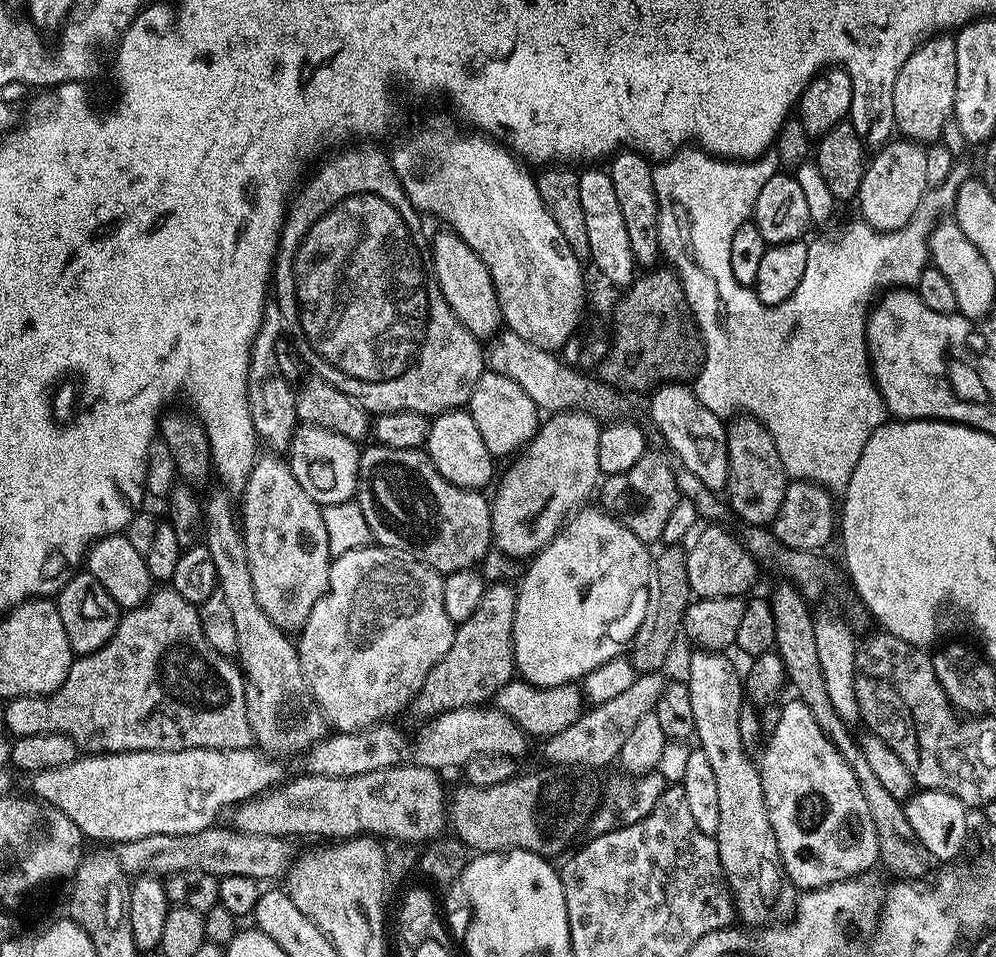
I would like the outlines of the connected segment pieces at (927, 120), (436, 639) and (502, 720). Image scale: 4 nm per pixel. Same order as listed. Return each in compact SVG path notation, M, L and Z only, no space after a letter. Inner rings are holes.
M933 34L917 44L916 48L906 58L902 70L898 70L898 78L892 91L891 119L896 119L900 127L899 135L917 142L936 142L940 140L942 130L949 127L954 113L954 94L958 82L958 58L956 57L956 38L952 34Z
M369 546L350 550L346 554L335 557L332 561L328 588L318 598L314 610L310 610L310 618L304 623L304 627L299 629L298 651L300 654L300 665L304 671L304 677L308 683L308 689L312 692L317 706L324 714L324 719L329 725L333 724L336 732L358 732L361 728L373 727L385 718L392 718L399 708L404 708L413 703L416 695L422 690L424 679L434 670L434 666L450 650L454 642L454 634L457 625L452 623L450 614L446 614L446 606L442 606L442 576L435 572L428 564L422 563L418 558L414 558L408 552L394 550L393 548L382 548L379 546Z
M477 706L475 708L459 708L449 712L441 712L433 716L428 724L416 736L412 744L411 763L423 768L459 769L474 754L506 754L513 758L528 748L529 737L512 721L510 717L494 706Z

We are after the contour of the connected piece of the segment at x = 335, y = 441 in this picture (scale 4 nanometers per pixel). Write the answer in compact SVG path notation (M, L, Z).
M305 424L297 427L292 436L292 445L286 450L286 459L292 469L298 486L314 498L318 505L337 504L353 499L360 482L360 453L357 441L342 434L321 428L319 424Z

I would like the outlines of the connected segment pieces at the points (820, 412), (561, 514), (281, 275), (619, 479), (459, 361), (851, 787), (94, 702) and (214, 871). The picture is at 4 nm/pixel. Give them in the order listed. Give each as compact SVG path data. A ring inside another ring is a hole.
M685 146L669 156L667 160L661 160L653 167L654 194L658 198L658 206L660 207L660 217L658 218L660 246L663 255L666 258L668 256L670 260L668 262L674 267L676 274L684 284L688 311L695 316L696 325L700 328L700 335L704 338L704 369L694 381L694 391L698 402L702 402L702 406L706 406L706 410L710 410L721 418L728 418L733 414L747 414L753 416L755 420L761 420L766 426L766 430L774 438L774 446L778 446L778 454L784 463L784 470L791 479L812 480L829 490L847 488L850 474L854 474L854 466L858 466L858 458L862 458L862 450L866 446L866 442L870 442L870 434L874 434L874 430L878 430L880 425L885 423L884 399L872 376L872 365L868 358L868 313L877 297L888 290L883 290L883 288L888 288L891 284L915 286L922 270L929 267L928 239L931 238L932 231L936 229L937 224L941 223L942 216L940 214L946 208L951 209L955 205L956 195L962 182L973 179L974 176L971 162L960 159L964 158L953 159L943 182L938 182L938 186L928 188L926 194L922 194L922 202L918 202L918 210L914 210L914 218L910 218L910 222L906 226L893 232L879 232L877 228L871 228L869 224L857 222L845 230L840 240L811 241L806 258L806 274L802 274L802 282L798 282L798 290L794 290L794 294L790 294L790 298L786 298L786 302L781 304L763 304L756 296L755 291L739 284L734 278L734 270L730 270L730 242L734 238L734 230L738 230L738 226L749 223L758 202L758 194L762 194L762 186L766 186L766 182L770 182L770 178L777 175L778 169L781 167L775 151L769 150L762 156L743 160L714 156L700 146Z
M565 410L553 412L541 423L536 437L523 451L524 458L517 462L504 476L496 497L491 497L492 538L497 549L513 558L531 558L547 546L564 527L566 521L585 503L588 495L597 491L602 480L598 466L598 440L601 421L592 417L588 410Z
M352 148L349 152L340 152L337 156L332 156L312 177L308 180L308 185L295 193L290 207L284 217L284 228L280 231L280 246L276 254L274 268L274 288L279 292L288 292L288 268L286 262L292 256L292 242L305 242L304 228L311 228L318 222L324 212L328 209L328 204L333 204L332 200L342 202L340 192L352 192L356 188L356 180L360 180L360 188L372 188L372 192L384 192L404 216L408 216L408 224L416 224L422 220L422 214L410 202L410 198L404 193L404 188L400 185L400 180L392 168L392 162L387 151L380 148Z
M655 450L645 452L638 462L634 462L634 466L630 466L630 470L607 477L598 492L598 496L604 499L603 507L649 546L661 539L670 514L681 500L680 487L676 481L677 469L668 465L669 457L665 456Z
M436 283L427 285L427 296L425 340L428 348L424 348L424 360L420 360L420 368L416 368L416 372L408 372L408 376L404 376L404 380L396 380L396 384L356 384L356 380L344 380L340 372L332 372L331 368L322 368L320 377L330 382L330 386L334 386L336 390L340 390L342 386L342 394L346 394L351 400L357 400L369 414L417 412L435 418L441 412L463 409L470 394L474 394L478 378L486 371L486 352L476 335L466 330L454 310L450 310Z
M789 699L788 705L780 708L780 717L778 718L778 726L770 729L772 736L763 745L764 757L759 757L758 767L760 777L762 778L762 794L766 802L766 810L770 816L770 826L774 830L774 838L780 847L780 860L784 864L784 872L787 873L789 880L800 890L811 890L813 888L824 888L827 884L836 884L840 880L851 880L859 877L873 863L879 861L880 851L878 850L878 834L874 830L874 822L870 818L870 809L866 806L866 798L862 798L862 790L858 786L858 774L854 770L850 770L850 766L842 758L842 754L838 754L838 750L830 742L830 738L826 734L822 734L822 726L818 726L818 722L814 722L814 714L810 714L810 709L801 702L801 700Z
M160 586L149 595L143 604L136 608L129 608L121 615L120 624L116 632L98 650L94 650L85 656L76 656L73 659L70 670L62 682L62 686L56 692L50 692L46 696L17 696L9 699L4 708L4 724L12 731L13 737L29 736L30 734L46 734L47 732L61 732L70 738L74 738L77 749L88 754L115 754L117 752L181 752L191 748L217 748L226 750L238 750L239 748L251 748L254 741L250 722L246 714L246 690L244 689L244 673L235 659L223 656L210 642L206 642L206 634L202 630L200 613L197 605L186 602L182 594L178 594L170 586Z
M213 826L198 834L154 834L137 840L125 840L115 849L114 855L120 859L125 873L155 874L167 878L174 872L198 870L214 877L242 874L261 882L276 880L289 871L293 863L292 848L287 839L275 834L268 836L247 836L247 831L237 830L231 826Z

